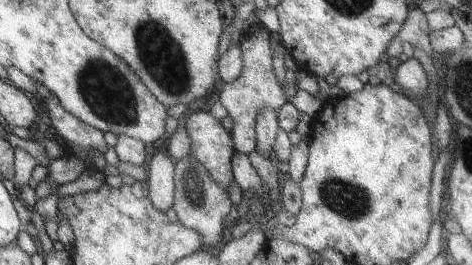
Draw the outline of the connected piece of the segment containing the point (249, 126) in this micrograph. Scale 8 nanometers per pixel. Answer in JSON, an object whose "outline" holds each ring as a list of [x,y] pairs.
{"outline":[[[264,29],[258,30],[255,36],[247,36],[242,39],[242,59],[244,60],[244,71],[231,82],[226,82],[219,100],[224,108],[233,118],[232,137],[236,151],[243,154],[251,154],[256,151],[256,116],[262,108],[271,107],[275,111],[288,104],[284,89],[277,83],[276,74],[271,67],[271,43],[270,33],[267,34]]]}

